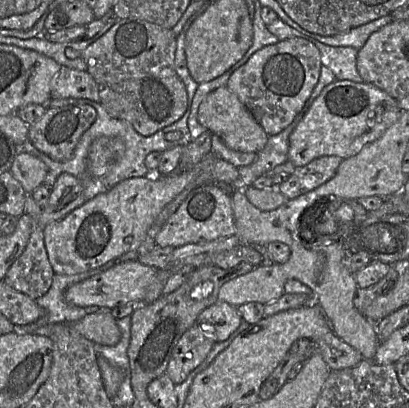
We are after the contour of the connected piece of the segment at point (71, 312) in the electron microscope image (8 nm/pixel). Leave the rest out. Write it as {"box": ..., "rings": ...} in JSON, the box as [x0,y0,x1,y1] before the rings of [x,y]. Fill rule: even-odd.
{"box":[17,257,118,333],"rings":[[[118,257],[108,261],[102,266],[79,274],[54,274],[52,285],[48,292],[35,300],[37,305],[44,311],[42,319],[32,324],[17,326],[17,328],[21,329],[21,333],[32,333],[43,325],[55,323],[73,324],[86,315],[99,312],[100,308],[98,306],[78,307],[68,303],[65,300],[65,291],[71,285],[89,279],[116,265],[118,265]]]}

